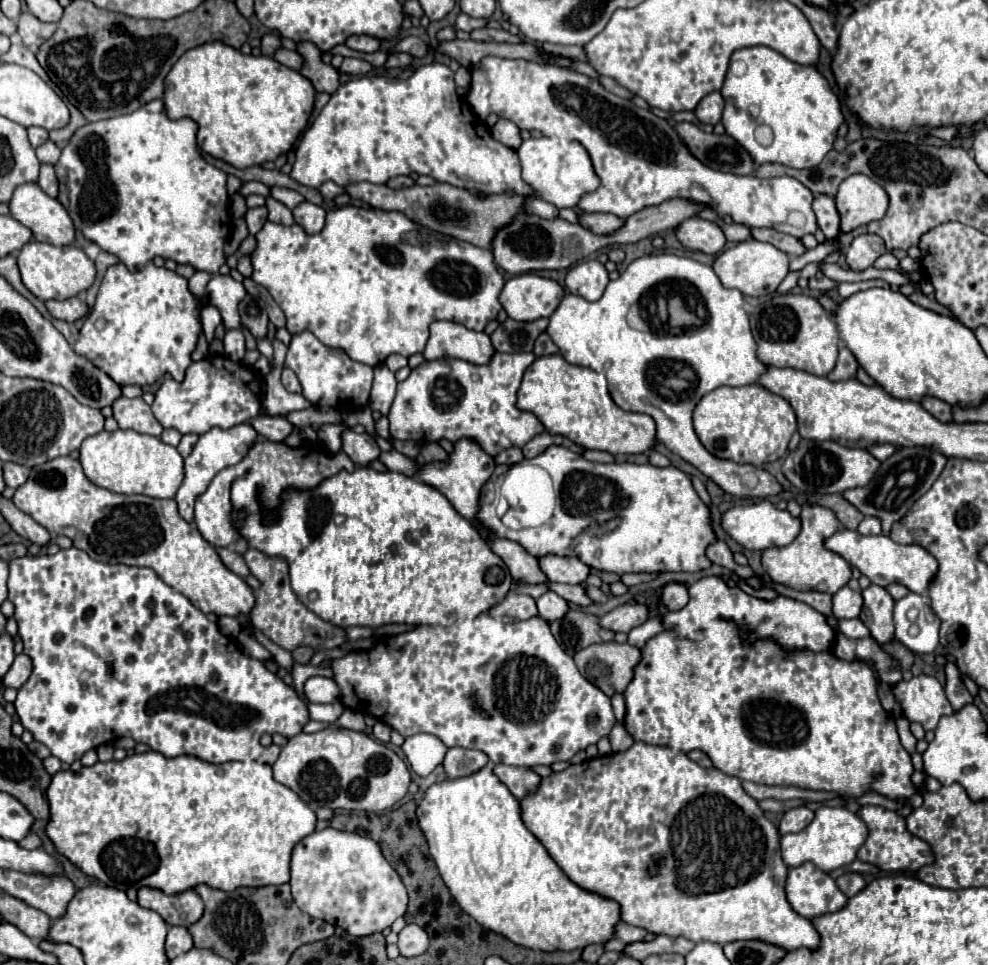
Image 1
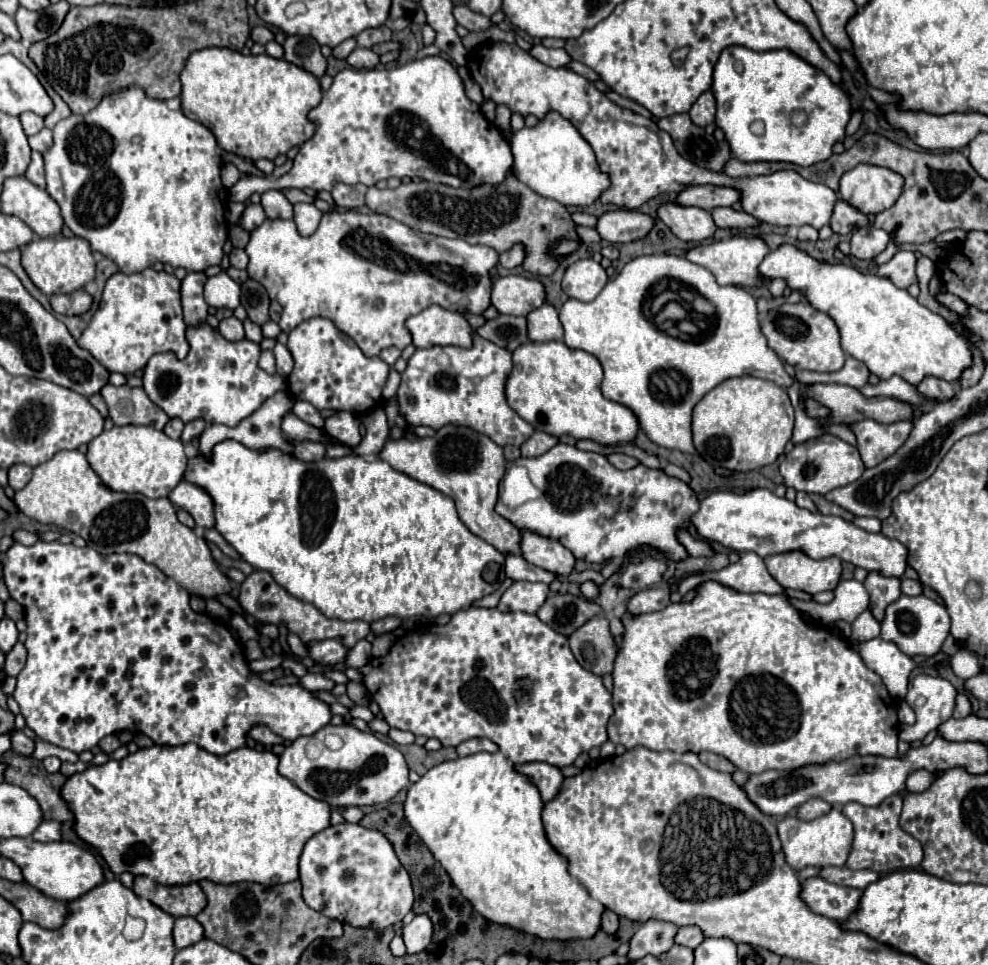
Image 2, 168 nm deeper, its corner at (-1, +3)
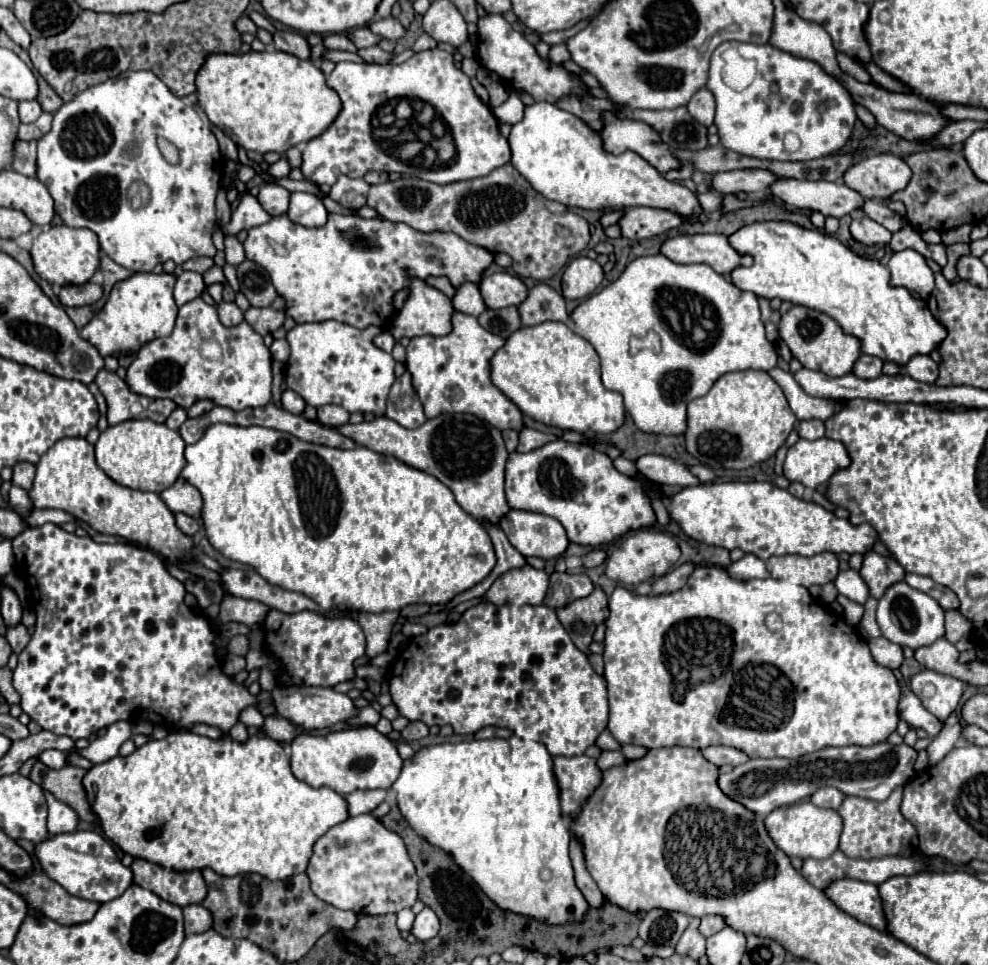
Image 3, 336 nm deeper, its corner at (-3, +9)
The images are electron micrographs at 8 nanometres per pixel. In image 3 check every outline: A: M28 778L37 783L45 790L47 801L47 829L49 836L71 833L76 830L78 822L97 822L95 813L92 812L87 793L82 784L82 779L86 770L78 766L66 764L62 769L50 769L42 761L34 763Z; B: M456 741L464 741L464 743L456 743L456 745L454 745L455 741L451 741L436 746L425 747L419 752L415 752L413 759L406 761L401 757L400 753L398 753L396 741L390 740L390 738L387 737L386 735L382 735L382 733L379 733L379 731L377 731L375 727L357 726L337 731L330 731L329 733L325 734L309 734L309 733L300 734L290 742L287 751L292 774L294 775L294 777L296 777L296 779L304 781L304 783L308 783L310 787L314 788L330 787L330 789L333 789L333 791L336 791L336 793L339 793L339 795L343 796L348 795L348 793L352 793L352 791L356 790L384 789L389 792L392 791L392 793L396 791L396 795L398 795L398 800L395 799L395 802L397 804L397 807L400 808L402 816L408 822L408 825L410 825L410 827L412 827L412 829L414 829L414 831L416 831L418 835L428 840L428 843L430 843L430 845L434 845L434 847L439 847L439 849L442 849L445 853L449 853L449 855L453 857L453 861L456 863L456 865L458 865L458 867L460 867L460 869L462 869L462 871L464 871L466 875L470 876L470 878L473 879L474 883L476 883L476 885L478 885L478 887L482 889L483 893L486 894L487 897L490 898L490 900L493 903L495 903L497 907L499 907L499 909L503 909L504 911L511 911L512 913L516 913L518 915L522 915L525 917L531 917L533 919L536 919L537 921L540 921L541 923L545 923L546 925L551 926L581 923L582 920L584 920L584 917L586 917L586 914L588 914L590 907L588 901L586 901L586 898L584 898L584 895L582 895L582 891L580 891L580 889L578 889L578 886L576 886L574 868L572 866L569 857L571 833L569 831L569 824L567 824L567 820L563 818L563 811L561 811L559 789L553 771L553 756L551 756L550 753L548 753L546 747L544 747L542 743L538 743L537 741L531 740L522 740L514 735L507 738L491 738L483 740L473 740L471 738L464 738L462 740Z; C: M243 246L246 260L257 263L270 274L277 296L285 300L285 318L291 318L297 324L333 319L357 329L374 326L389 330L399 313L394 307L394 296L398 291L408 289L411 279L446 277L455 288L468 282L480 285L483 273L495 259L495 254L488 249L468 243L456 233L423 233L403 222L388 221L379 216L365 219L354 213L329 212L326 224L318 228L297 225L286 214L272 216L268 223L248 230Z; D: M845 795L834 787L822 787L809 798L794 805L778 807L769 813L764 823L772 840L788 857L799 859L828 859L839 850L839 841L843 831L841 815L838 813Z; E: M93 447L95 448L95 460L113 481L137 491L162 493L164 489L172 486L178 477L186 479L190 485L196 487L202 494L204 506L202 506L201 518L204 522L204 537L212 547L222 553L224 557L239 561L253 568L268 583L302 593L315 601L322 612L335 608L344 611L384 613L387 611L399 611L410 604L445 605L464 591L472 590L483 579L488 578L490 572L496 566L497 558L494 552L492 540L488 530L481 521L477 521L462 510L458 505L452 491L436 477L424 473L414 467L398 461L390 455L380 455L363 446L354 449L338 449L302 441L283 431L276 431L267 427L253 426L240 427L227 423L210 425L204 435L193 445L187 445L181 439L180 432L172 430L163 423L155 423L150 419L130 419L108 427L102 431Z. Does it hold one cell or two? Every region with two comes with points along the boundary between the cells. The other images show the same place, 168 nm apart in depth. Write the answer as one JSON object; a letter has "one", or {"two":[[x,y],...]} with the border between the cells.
{"A":{"two":[[45,792],[49,791],[61,802],[65,802],[80,819]]},"B":{"two":[[404,759],[401,771],[390,787],[391,790]]},"C":"one","D":{"two":[[808,800],[822,808],[834,808],[836,810]]},"E":{"two":[[187,445],[184,448],[185,464],[181,469],[181,476]]}}

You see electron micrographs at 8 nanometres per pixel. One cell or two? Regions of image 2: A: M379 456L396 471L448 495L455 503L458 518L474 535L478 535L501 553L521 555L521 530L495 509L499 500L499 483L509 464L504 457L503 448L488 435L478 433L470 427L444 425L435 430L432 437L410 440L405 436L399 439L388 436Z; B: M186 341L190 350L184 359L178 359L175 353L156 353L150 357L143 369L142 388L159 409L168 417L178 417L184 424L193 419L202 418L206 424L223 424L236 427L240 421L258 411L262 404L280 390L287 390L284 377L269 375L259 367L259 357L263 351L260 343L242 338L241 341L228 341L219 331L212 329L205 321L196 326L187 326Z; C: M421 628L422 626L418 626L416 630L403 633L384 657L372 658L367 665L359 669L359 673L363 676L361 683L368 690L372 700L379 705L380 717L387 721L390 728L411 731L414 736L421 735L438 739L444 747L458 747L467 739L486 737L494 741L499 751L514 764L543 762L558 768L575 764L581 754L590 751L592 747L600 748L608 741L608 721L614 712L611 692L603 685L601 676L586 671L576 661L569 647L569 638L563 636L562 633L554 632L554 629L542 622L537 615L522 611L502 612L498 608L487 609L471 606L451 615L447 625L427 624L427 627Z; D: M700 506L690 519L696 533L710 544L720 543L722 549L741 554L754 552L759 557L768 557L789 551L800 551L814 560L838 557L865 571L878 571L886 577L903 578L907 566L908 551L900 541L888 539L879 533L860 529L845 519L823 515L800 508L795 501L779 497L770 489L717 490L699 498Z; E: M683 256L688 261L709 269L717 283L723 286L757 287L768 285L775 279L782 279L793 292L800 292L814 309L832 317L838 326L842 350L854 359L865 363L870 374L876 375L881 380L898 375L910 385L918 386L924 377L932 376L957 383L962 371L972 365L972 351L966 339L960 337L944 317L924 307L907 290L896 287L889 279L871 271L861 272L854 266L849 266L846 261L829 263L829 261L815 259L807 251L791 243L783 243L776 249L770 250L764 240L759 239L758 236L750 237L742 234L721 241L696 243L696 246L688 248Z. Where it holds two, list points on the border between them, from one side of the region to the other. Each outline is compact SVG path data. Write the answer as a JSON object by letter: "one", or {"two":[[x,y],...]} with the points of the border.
{"A":"one","B":"one","C":"one","D":"one","E":{"two":[[771,250],[757,266],[757,276],[762,284]]}}

